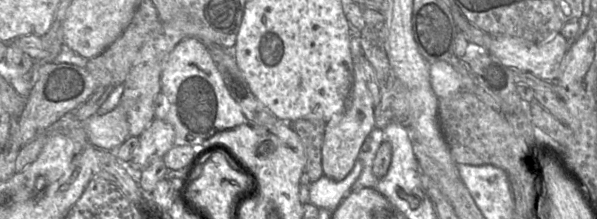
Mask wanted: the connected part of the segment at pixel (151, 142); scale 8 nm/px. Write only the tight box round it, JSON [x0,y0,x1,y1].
[130,118,175,183]

